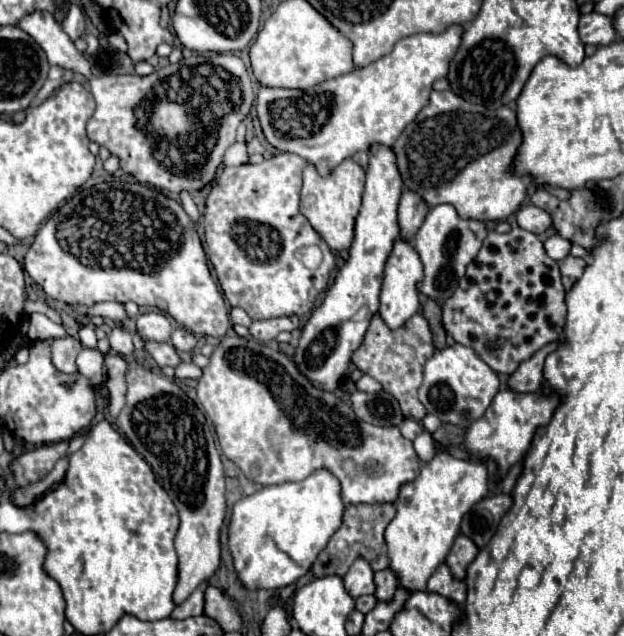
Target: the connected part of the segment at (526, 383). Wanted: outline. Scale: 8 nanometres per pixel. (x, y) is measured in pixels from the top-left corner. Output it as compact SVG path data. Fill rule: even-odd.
M562 338L540 348L530 360L522 362L520 368L510 376L508 386L514 392L538 392L544 386L544 360L550 352L554 352L562 344Z

